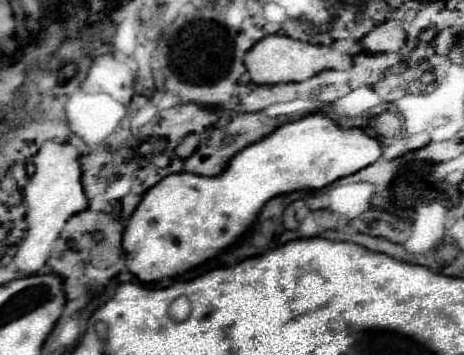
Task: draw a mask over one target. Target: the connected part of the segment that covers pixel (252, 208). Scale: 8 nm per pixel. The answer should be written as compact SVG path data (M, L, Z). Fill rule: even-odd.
M313 113L245 147L217 177L167 175L143 195L125 227L125 267L143 283L181 275L233 245L251 229L269 199L307 189L305 185L325 187L371 165L381 153L381 143L367 137L361 129L341 129L329 117Z

